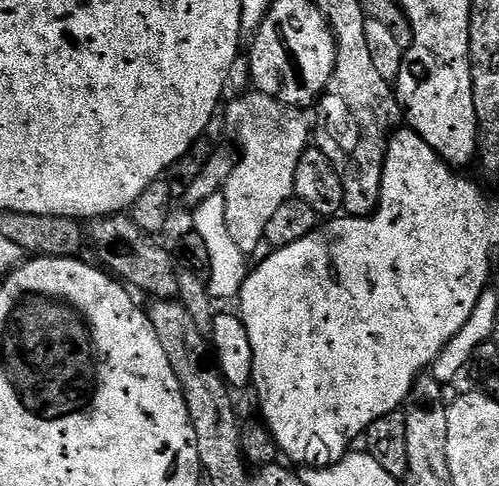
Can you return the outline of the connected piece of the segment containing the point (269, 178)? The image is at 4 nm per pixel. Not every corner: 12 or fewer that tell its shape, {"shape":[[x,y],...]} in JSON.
{"shape":[[256,91],[229,121],[241,149],[223,190],[227,232],[247,255],[294,196],[311,145],[296,105]]}

